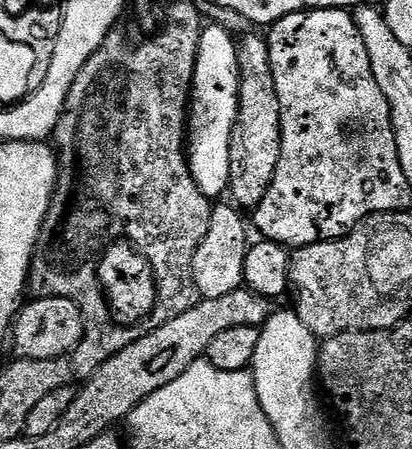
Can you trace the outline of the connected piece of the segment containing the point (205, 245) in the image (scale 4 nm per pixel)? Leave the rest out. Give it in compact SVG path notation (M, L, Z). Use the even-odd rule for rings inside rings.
M226 203L219 207L218 204L211 206L208 231L204 233L204 239L200 241L192 257L190 276L194 278L194 288L203 299L224 297L224 293L232 293L243 286L243 259L248 246L248 223L247 220L246 223L242 220L243 212L237 206Z

